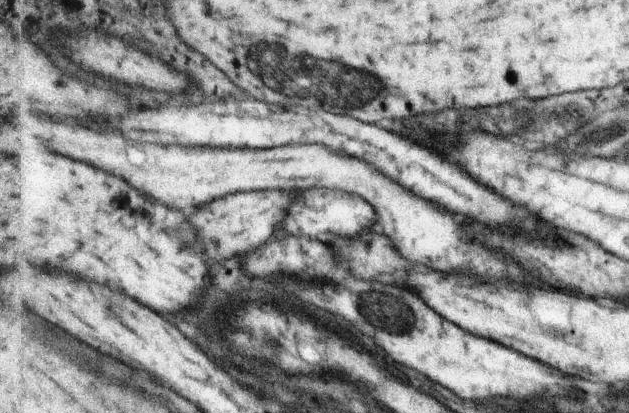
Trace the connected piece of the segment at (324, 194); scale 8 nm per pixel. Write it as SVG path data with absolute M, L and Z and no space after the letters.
M316 188L316 190L304 190L298 192L298 196L292 202L292 208L288 210L284 218L284 228L294 236L308 236L308 238L320 238L324 242L334 242L336 232L338 236L358 236L372 228L372 222L376 220L376 212L372 204L368 204L364 198L356 194L348 194L342 190L328 190L328 188Z

